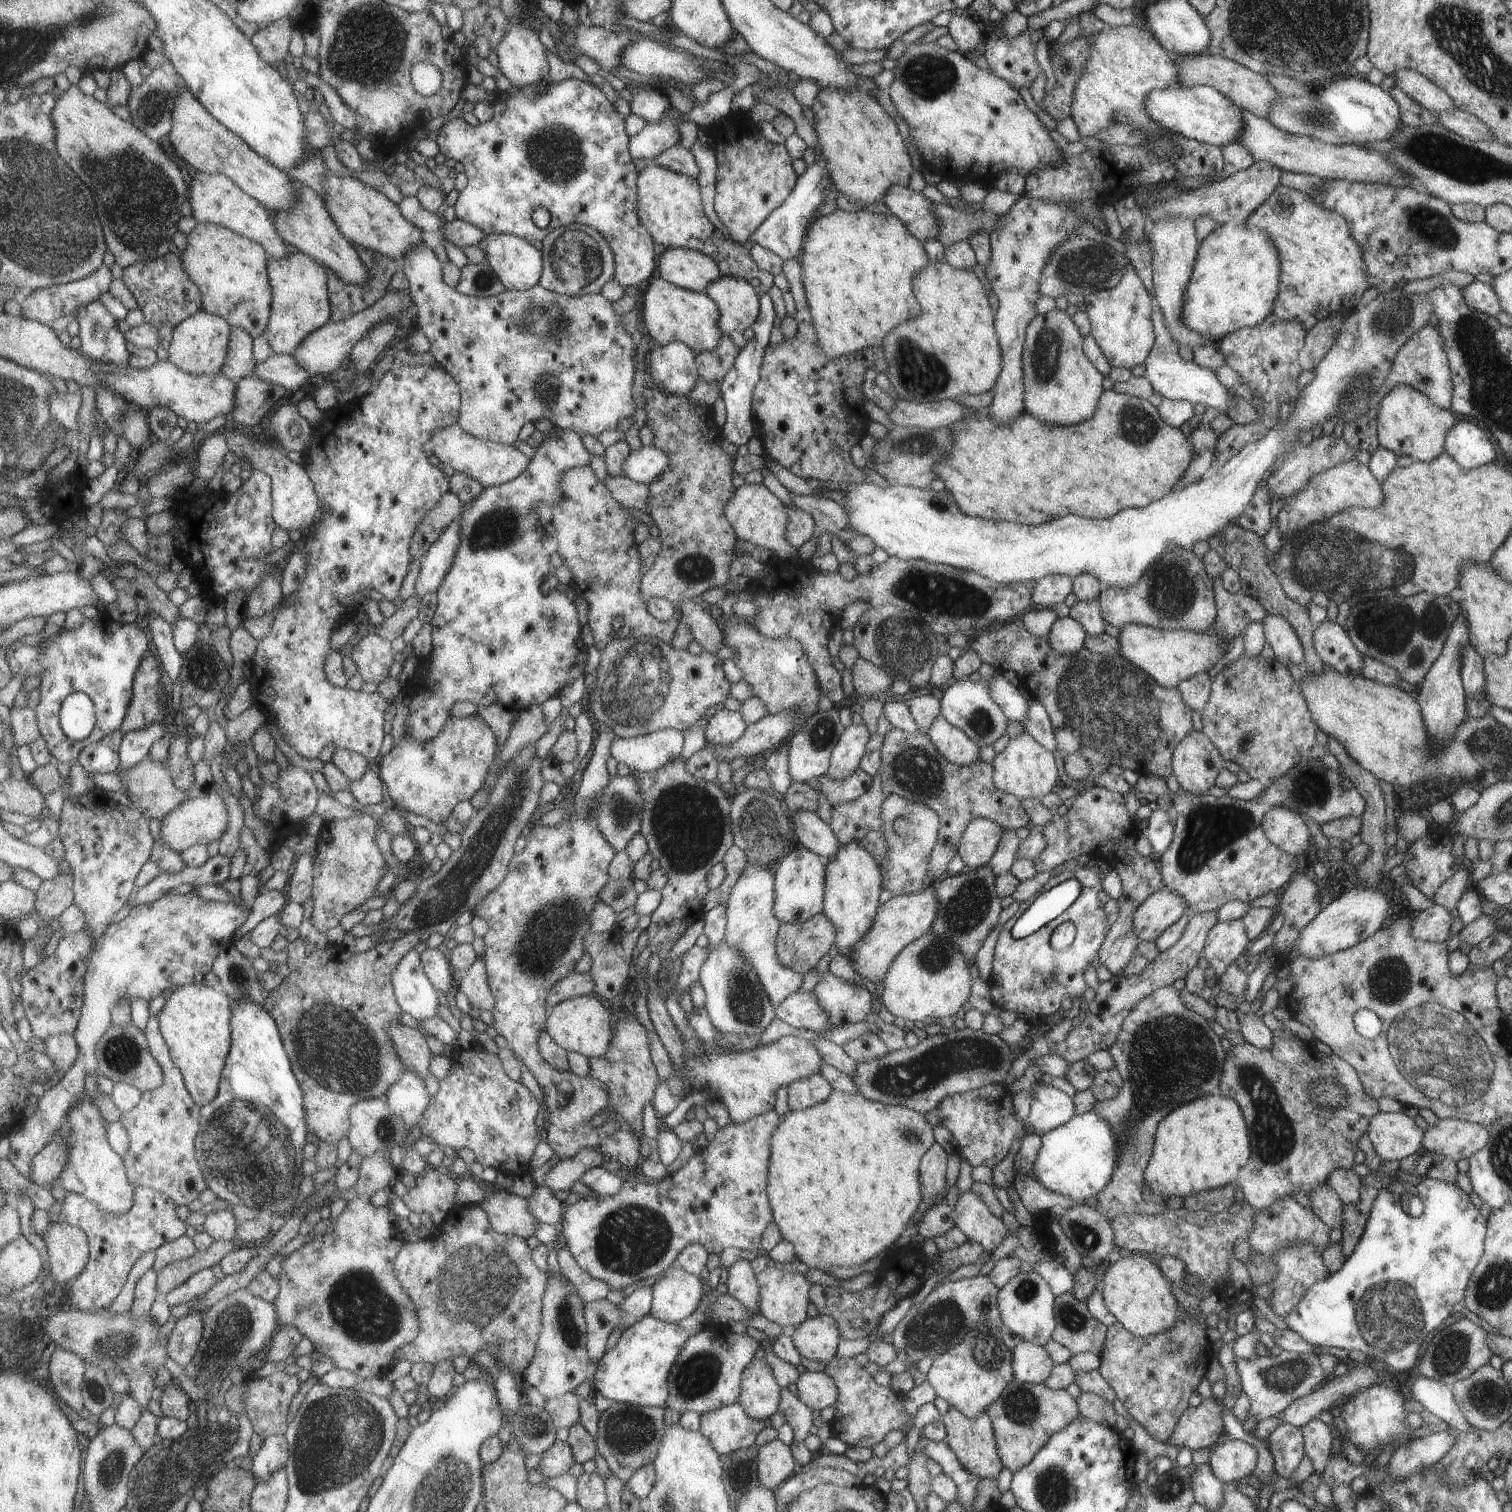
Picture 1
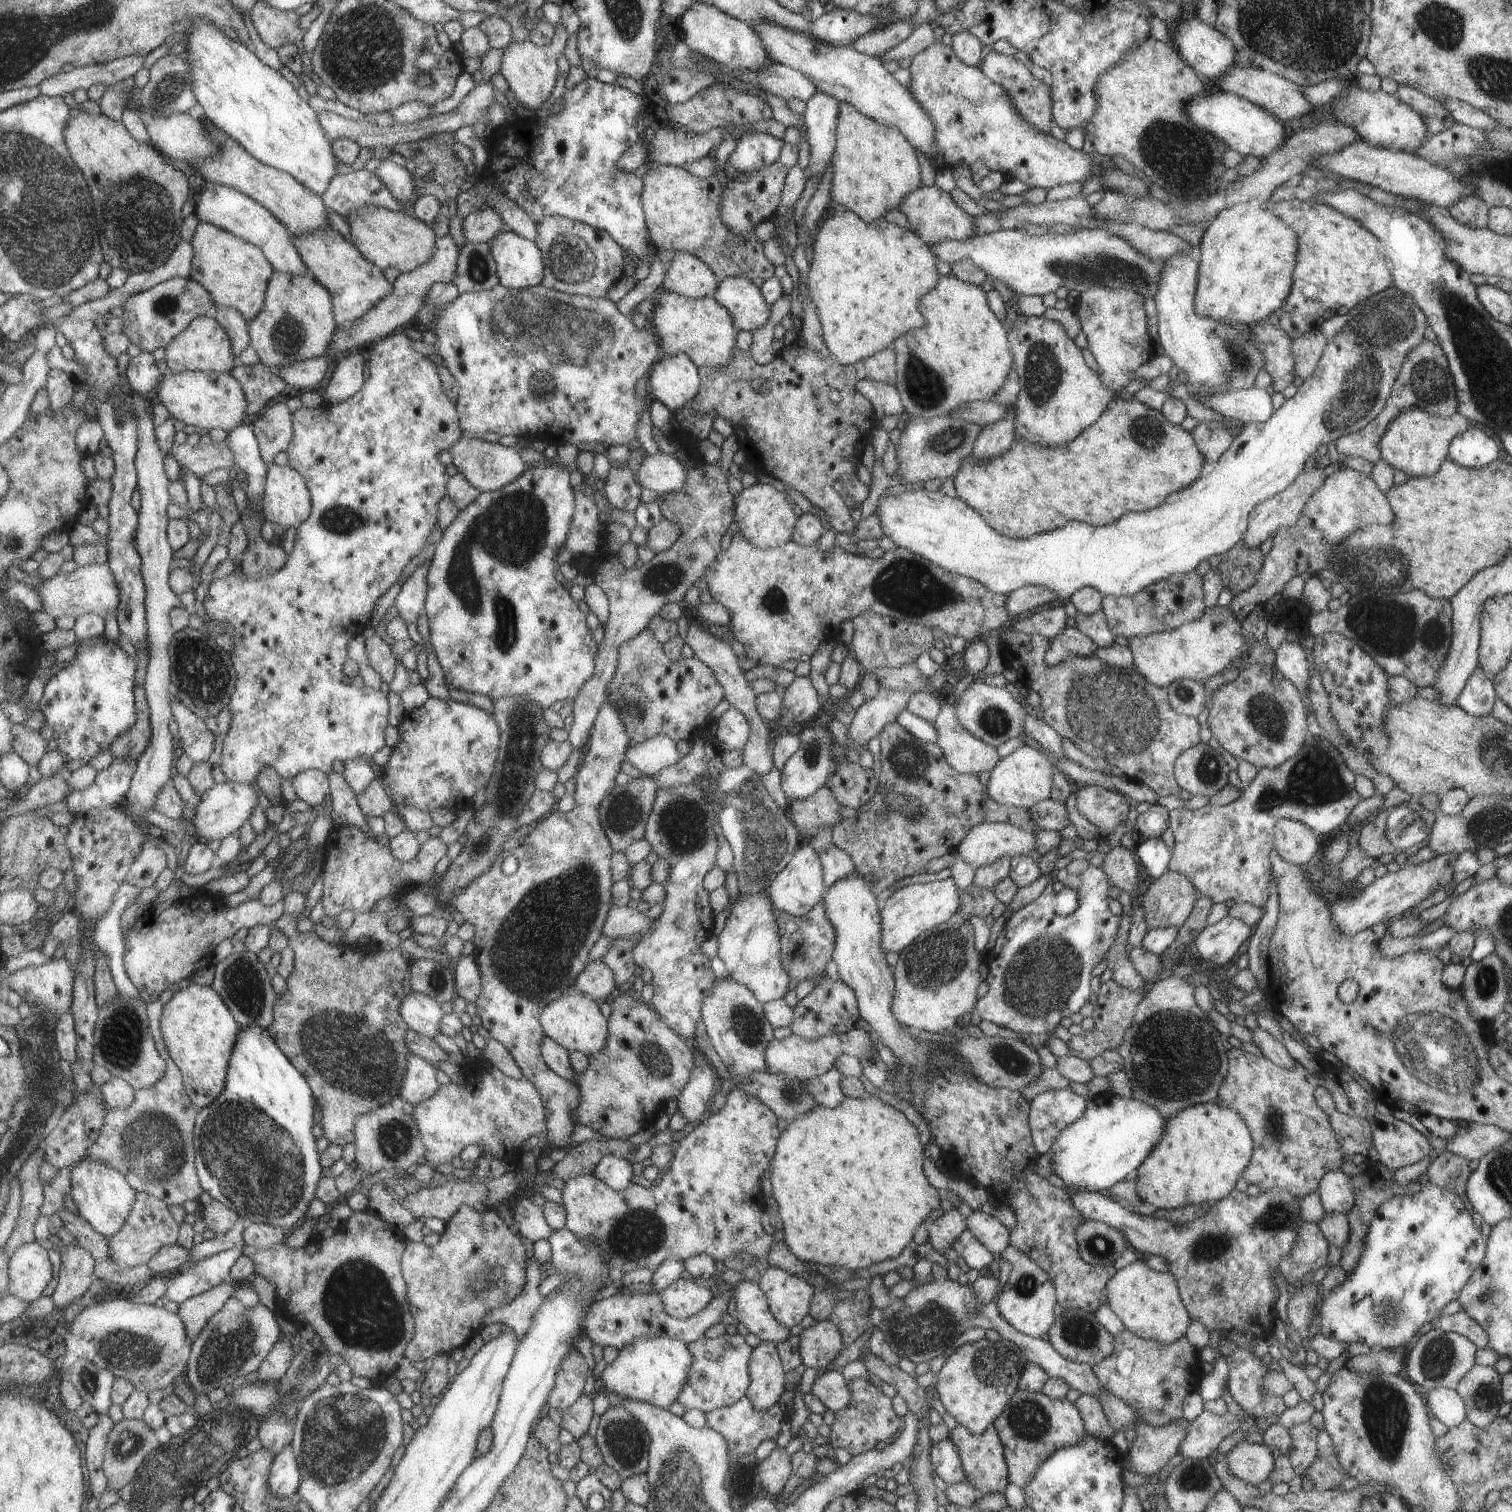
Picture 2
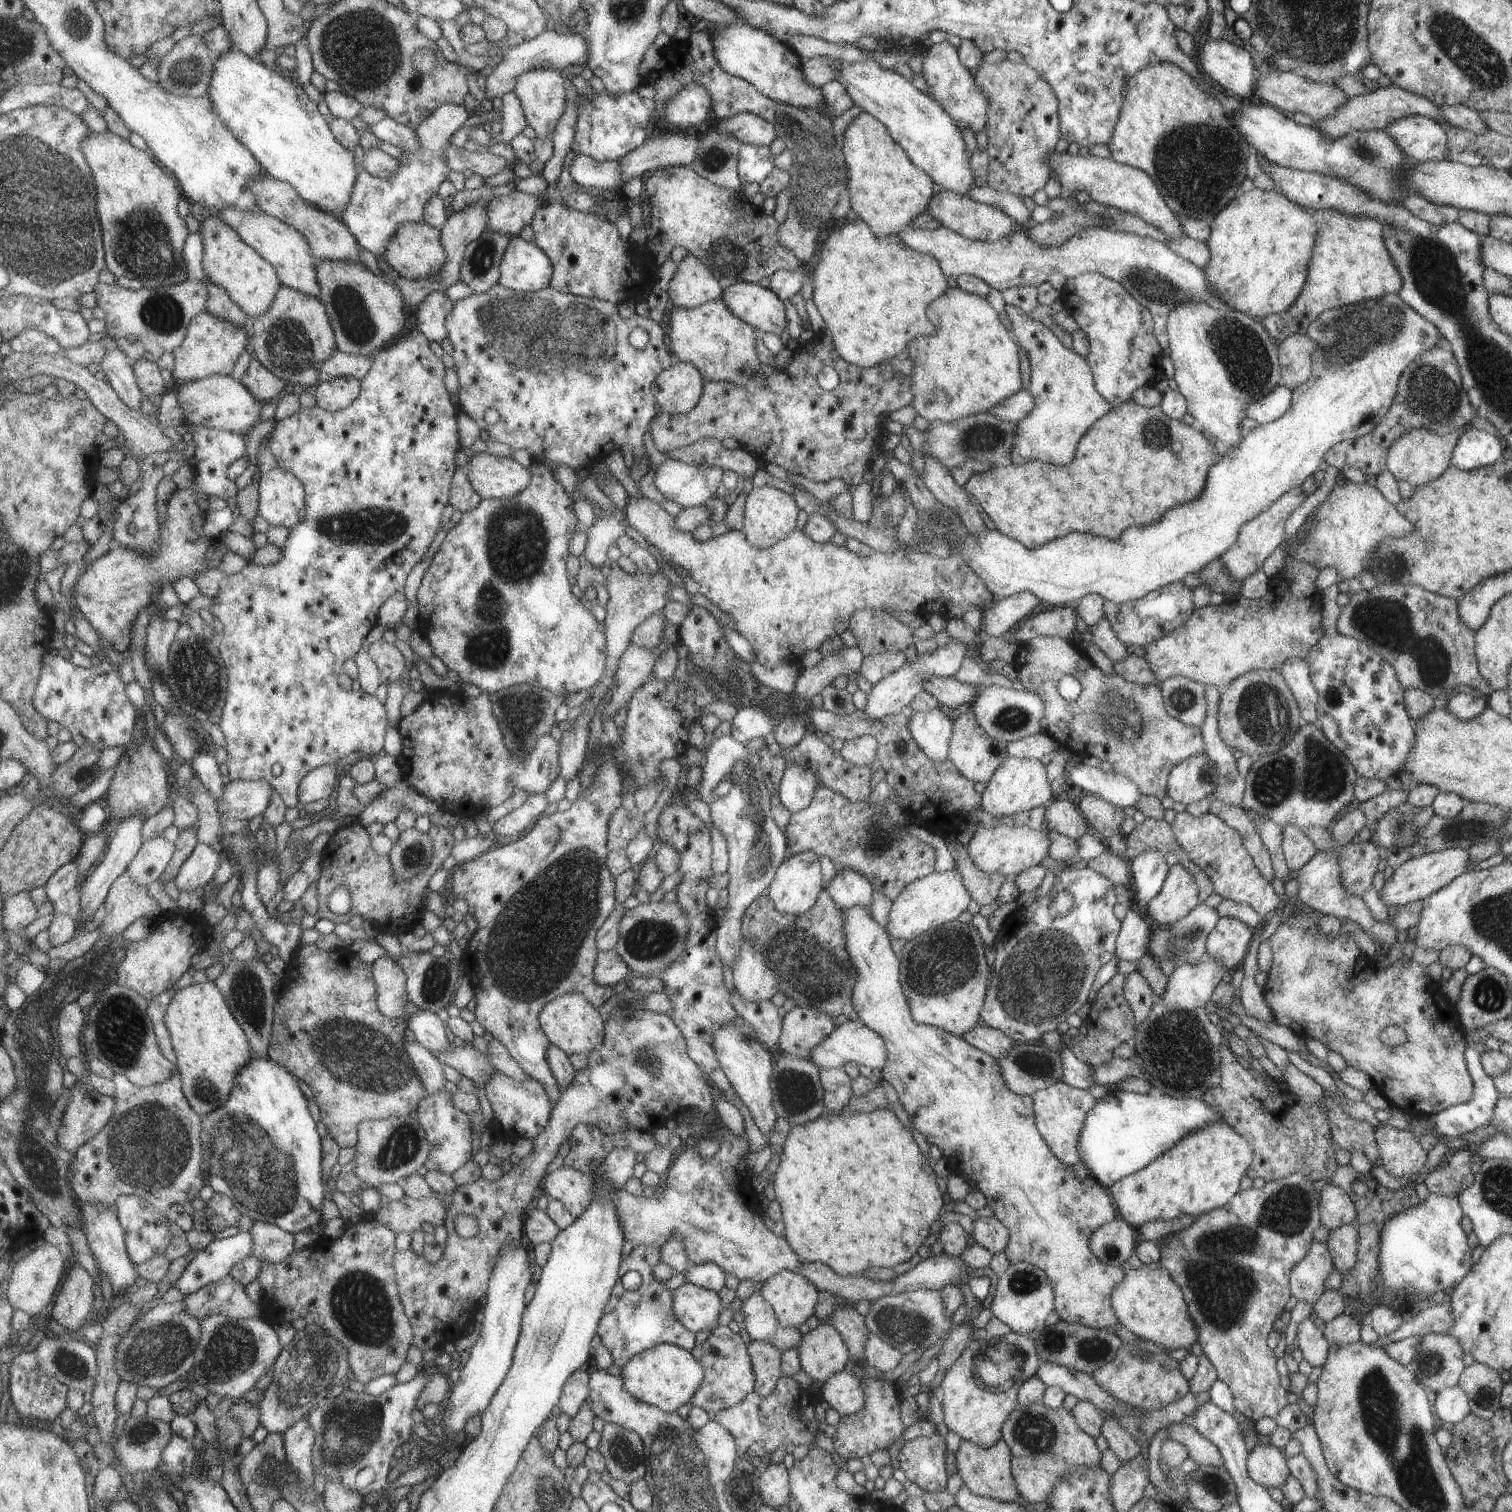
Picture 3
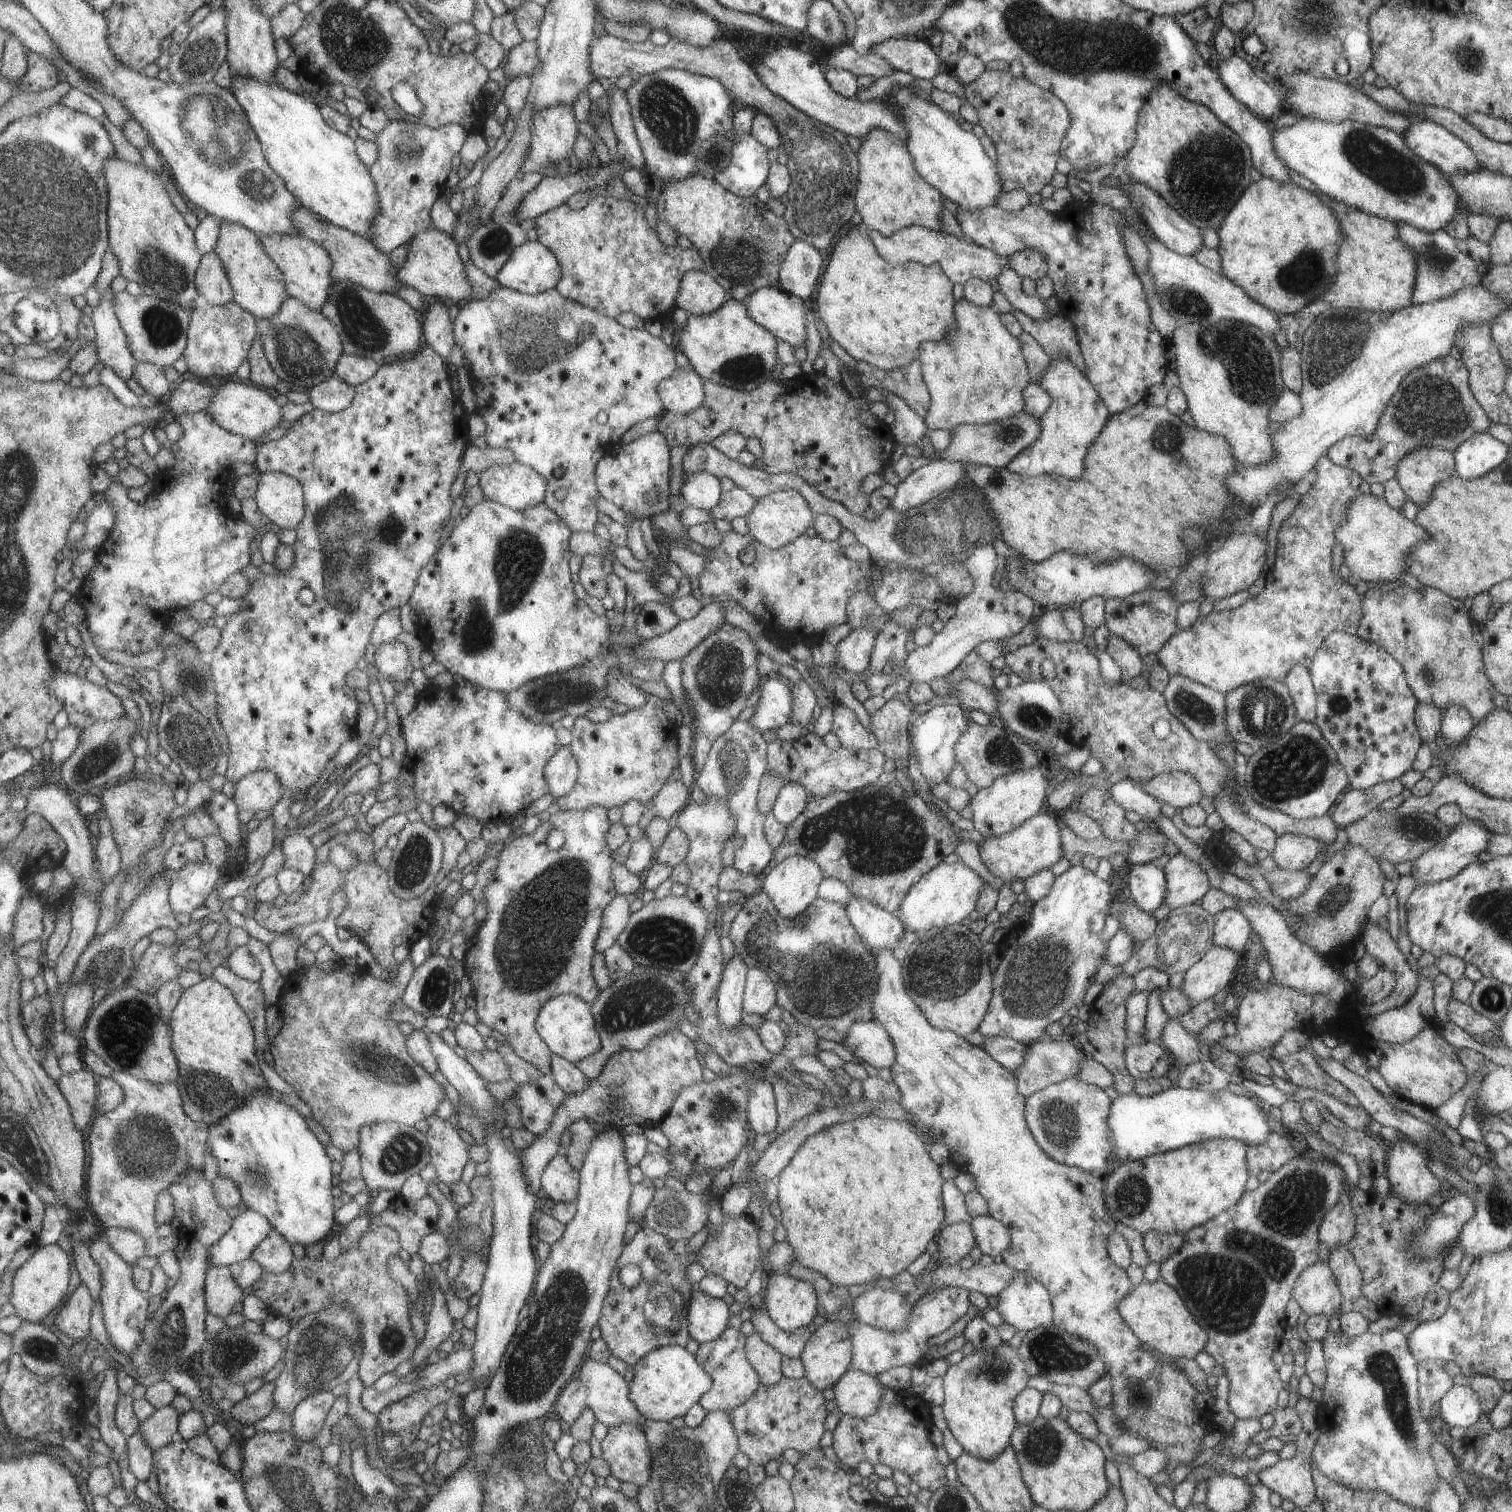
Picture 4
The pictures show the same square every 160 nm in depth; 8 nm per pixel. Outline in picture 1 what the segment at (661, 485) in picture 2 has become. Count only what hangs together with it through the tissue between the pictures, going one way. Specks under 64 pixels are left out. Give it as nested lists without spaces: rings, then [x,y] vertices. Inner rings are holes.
[[[642,446],[632,451],[625,462],[625,475],[637,484],[653,483],[667,468],[667,454],[659,448]]]

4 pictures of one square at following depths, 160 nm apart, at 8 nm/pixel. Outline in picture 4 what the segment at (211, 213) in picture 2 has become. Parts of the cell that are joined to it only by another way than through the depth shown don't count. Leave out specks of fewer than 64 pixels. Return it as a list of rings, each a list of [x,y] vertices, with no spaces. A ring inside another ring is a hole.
[[[273,233],[259,236],[263,241],[265,252],[275,260],[277,266],[284,272],[284,279],[288,288],[288,296],[302,300],[316,311],[321,311],[331,295],[332,284],[332,256],[324,246],[311,240],[308,236],[281,235]]]

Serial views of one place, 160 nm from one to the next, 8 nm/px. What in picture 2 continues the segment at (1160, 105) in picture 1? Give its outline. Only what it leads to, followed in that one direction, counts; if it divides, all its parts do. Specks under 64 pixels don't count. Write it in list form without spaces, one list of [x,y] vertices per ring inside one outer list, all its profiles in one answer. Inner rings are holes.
[[[1209,89],[1207,94],[1193,96],[1185,110],[1193,124],[1205,128],[1205,132],[1219,136],[1219,140],[1223,140],[1229,149],[1241,152],[1242,156],[1253,156],[1263,160],[1265,156],[1271,156],[1284,146],[1286,137],[1282,122],[1265,108],[1259,108],[1251,101],[1235,94]]]

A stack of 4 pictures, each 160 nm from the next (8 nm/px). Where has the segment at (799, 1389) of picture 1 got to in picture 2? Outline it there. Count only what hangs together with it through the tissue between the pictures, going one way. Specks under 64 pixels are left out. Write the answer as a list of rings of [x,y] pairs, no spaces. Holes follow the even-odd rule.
[[[835,1369],[823,1372],[821,1376],[815,1378],[811,1384],[810,1394],[818,1398],[825,1409],[833,1414],[852,1403],[852,1392],[848,1388],[848,1382],[839,1370]]]

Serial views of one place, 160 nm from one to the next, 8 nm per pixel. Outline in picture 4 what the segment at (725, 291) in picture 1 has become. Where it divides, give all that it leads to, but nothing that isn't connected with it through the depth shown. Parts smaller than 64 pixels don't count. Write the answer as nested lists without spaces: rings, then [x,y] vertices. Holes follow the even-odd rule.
[[[769,286],[753,291],[743,304],[747,306],[748,316],[753,322],[767,329],[776,340],[796,348],[805,340],[802,301]]]

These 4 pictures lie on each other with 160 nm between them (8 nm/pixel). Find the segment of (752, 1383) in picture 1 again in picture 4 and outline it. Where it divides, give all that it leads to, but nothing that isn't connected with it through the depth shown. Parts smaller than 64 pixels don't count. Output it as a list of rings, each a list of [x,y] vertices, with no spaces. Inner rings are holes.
[[[753,1331],[751,1335],[746,1336],[746,1340],[745,1352],[749,1364],[759,1374],[760,1385],[769,1387],[779,1382],[783,1375],[780,1368],[780,1360],[783,1356],[780,1352],[777,1352],[772,1345],[768,1345],[757,1331]]]

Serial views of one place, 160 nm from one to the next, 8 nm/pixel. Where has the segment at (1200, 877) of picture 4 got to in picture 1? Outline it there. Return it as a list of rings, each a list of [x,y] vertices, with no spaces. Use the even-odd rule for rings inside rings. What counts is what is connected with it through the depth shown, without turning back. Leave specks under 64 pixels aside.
[[[1157,888],[1133,915],[1132,924],[1137,943],[1153,942],[1165,928],[1176,923],[1186,912],[1188,905],[1180,893],[1171,892],[1167,888]]]

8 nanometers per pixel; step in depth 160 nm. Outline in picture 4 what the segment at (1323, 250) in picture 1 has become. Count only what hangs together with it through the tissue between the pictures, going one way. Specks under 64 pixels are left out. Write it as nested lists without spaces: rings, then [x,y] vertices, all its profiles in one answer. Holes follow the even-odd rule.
[[[1288,169],[1289,180],[1296,186],[1304,188],[1319,198],[1319,201],[1333,208],[1341,230],[1343,240],[1337,252],[1337,272],[1332,286],[1323,291],[1319,297],[1291,314],[1279,316],[1279,331],[1273,335],[1277,344],[1283,347],[1293,347],[1298,351],[1303,346],[1302,335],[1315,320],[1316,316],[1330,309],[1355,309],[1358,311],[1373,311],[1380,315],[1399,311],[1400,308],[1413,304],[1412,292],[1415,286],[1416,264],[1415,253],[1412,248],[1401,242],[1396,224],[1384,218],[1361,212],[1353,205],[1344,205],[1342,202],[1329,198],[1320,192],[1315,184],[1304,176]]]

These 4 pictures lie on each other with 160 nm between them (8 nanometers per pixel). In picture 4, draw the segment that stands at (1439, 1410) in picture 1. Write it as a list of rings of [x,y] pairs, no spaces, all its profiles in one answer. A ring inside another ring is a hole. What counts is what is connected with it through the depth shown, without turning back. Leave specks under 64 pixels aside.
[[[1451,1385],[1438,1402],[1440,1417],[1450,1427],[1467,1428],[1484,1414],[1474,1390],[1463,1385]]]

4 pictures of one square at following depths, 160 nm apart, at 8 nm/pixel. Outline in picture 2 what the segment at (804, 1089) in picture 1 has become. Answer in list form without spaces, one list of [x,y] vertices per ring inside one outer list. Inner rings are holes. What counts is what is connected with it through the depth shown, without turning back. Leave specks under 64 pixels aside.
[[[832,1067],[824,1075],[817,1076],[807,1081],[807,1088],[811,1092],[811,1096],[815,1098],[818,1106],[826,1108],[835,1108],[844,1095],[840,1083],[842,1082],[842,1075]]]

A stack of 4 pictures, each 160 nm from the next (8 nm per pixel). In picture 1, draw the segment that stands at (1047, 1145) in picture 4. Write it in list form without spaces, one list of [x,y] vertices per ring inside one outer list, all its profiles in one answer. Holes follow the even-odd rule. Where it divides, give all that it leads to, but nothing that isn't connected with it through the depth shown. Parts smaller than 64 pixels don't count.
[[[1039,1086],[1031,1096],[1025,1122],[1040,1137],[1072,1119],[1075,1111],[1076,1105],[1065,1092],[1053,1086]]]

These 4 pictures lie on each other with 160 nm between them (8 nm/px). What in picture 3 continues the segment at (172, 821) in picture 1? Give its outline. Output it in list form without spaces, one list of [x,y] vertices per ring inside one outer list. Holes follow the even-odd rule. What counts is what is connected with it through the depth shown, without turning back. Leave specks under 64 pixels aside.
[[[260,779],[259,781],[232,780],[225,786],[223,797],[218,800],[218,811],[223,816],[221,818],[223,823],[224,818],[249,821],[255,818],[255,816],[263,816],[269,809],[274,790],[275,788],[264,779]]]

